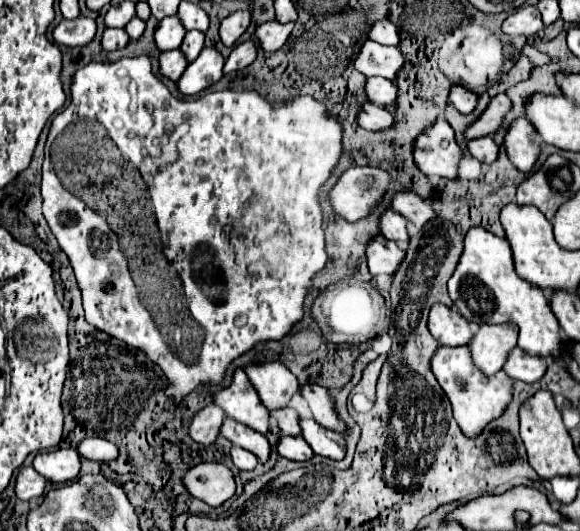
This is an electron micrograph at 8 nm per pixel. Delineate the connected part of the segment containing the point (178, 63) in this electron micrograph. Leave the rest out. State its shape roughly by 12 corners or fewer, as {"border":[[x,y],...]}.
{"border":[[179,48],[163,52],[161,74],[179,80],[189,64]]}

